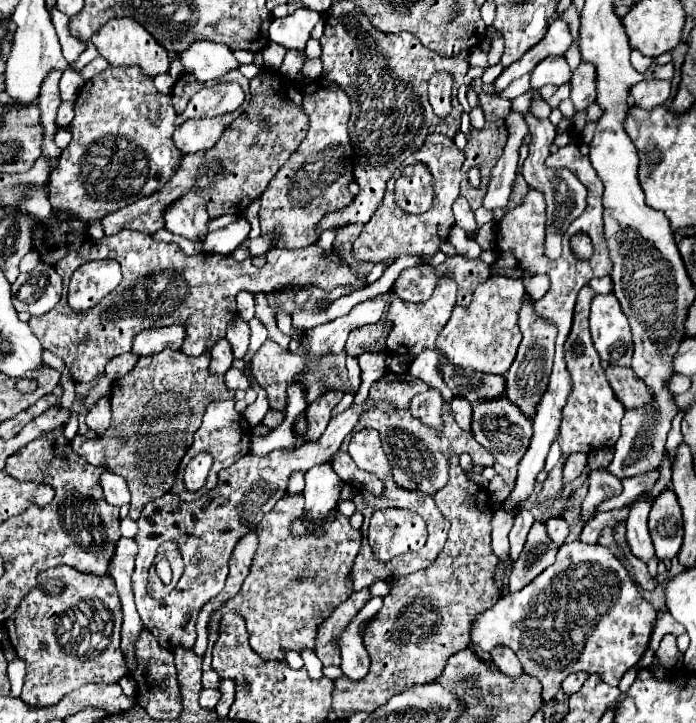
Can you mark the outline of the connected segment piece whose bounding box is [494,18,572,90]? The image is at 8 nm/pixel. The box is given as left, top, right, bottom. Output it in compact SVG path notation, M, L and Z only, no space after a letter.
M554 18L544 40L538 42L532 50L528 50L522 60L514 62L510 68L506 68L500 78L494 82L494 86L498 90L504 90L512 80L528 74L532 70L532 66L536 66L536 62L542 62L544 58L548 56L562 56L568 46L572 42L572 36L570 36L570 28L568 28L568 22L562 20L562 18Z

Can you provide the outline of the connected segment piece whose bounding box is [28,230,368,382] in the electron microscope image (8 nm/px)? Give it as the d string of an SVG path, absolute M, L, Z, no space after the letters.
M122 230L120 234L104 236L100 240L88 238L78 252L68 252L68 256L56 264L56 272L60 276L72 276L74 268L100 258L118 260L124 274L120 286L112 290L106 300L86 312L74 312L66 302L66 294L62 294L56 310L32 316L28 322L42 346L64 360L76 382L92 382L104 374L106 364L114 356L132 350L132 338L138 330L170 326L176 322L186 324L188 336L182 352L188 356L200 356L206 350L212 350L212 346L226 336L226 326L236 316L235 299L240 290L268 294L288 286L300 288L308 284L318 288L368 286L364 272L350 270L340 262L340 258L336 258L336 248L320 250L316 244L300 250L276 248L266 254L266 264L256 268L250 260L236 262L222 254L186 256L178 244L154 240L152 236L134 230Z

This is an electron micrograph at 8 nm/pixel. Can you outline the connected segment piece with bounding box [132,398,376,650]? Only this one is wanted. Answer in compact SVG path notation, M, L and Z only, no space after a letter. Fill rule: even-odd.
M366 398L364 404L352 406L342 414L334 416L318 442L296 444L294 450L274 450L266 458L256 458L252 454L242 456L232 466L218 472L218 484L204 496L194 502L182 502L176 494L168 492L162 498L152 500L140 520L140 532L136 536L138 542L138 558L136 570L132 574L136 610L146 630L154 634L162 648L174 650L176 646L192 648L196 642L196 618L202 606L216 596L226 582L228 576L228 558L240 538L250 534L266 512L274 508L274 504L286 494L288 478L294 470L310 470L316 464L330 462L330 458L340 450L342 440L354 430L356 420L376 408L376 400ZM164 540L174 540L180 544L184 556L184 574L178 580L178 586L168 594L168 598L154 600L148 596L148 570L154 562L156 550ZM182 590L182 592L180 592Z

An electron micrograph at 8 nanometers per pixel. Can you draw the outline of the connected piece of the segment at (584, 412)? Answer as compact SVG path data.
M584 286L578 294L576 310L574 310L574 326L564 344L566 348L566 364L572 376L572 392L568 396L568 404L562 410L562 426L560 426L560 448L562 454L572 452L592 452L602 446L614 446L620 438L620 420L624 416L624 406L618 402L610 382L606 380L604 368L600 366L600 356L590 338L588 316L590 316L590 302L594 298L594 290Z

